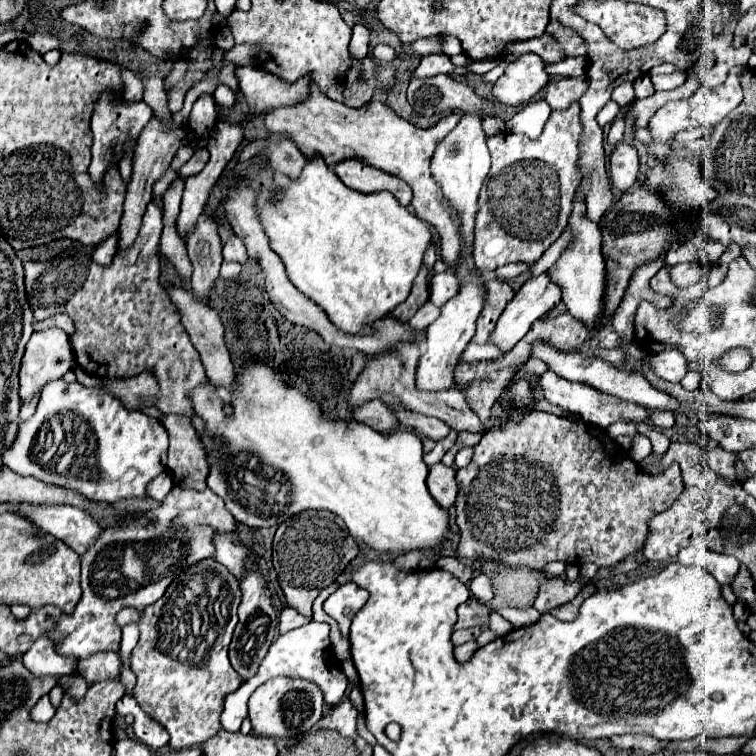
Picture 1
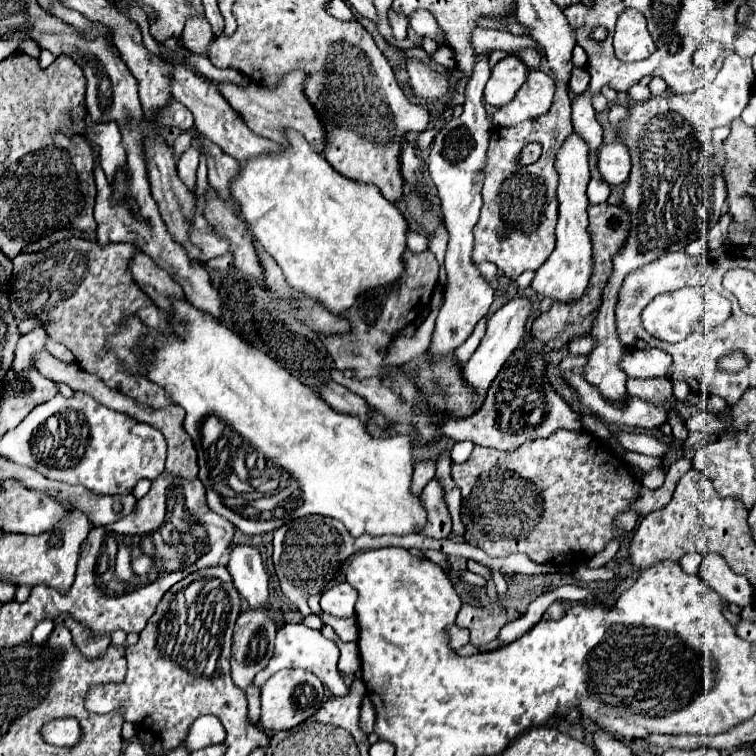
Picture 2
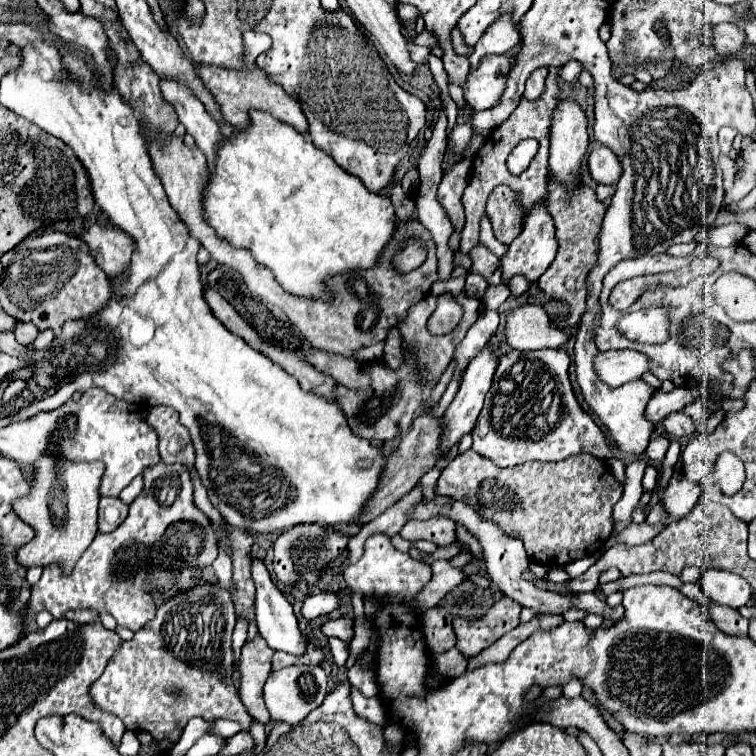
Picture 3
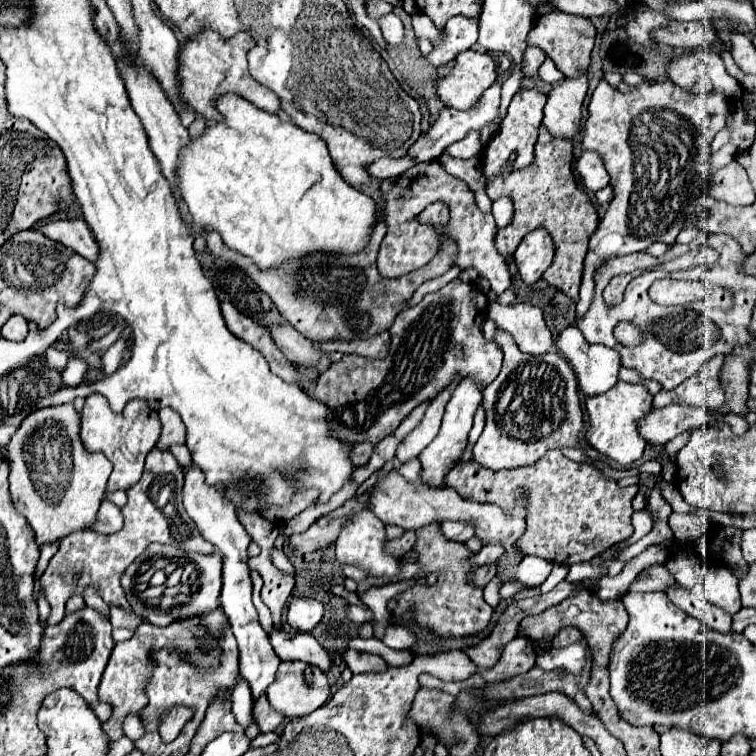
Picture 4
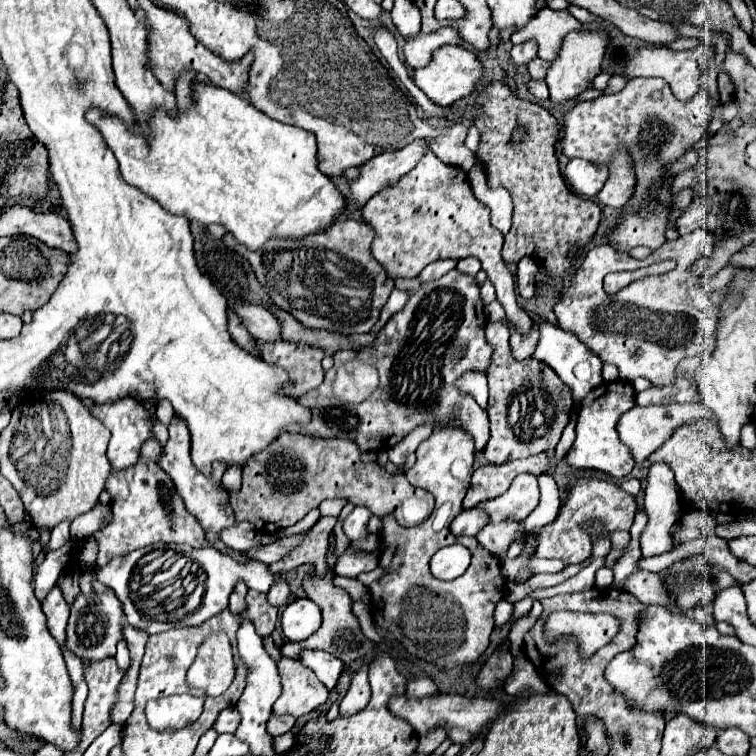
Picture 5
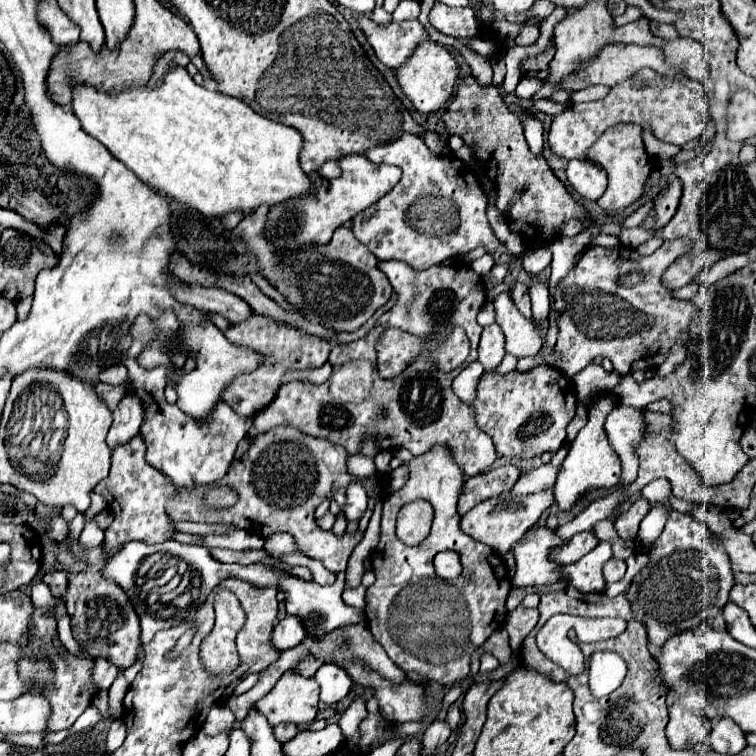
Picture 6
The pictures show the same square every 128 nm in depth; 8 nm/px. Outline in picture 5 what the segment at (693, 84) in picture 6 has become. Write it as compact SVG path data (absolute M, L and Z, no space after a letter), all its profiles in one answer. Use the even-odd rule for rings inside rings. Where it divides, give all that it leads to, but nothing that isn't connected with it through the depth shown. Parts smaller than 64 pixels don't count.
M634 78L620 92L580 102L566 114L560 146L568 158L584 158L594 164L610 166L614 154L626 150L632 160L632 170L636 174L634 194L606 232L606 242L618 252L630 252L636 246L656 250L666 242L664 234L676 196L670 190L674 176L668 174L668 164L680 160L706 136L714 106L716 102L710 98L706 88L702 88L692 100L680 102L666 80Z

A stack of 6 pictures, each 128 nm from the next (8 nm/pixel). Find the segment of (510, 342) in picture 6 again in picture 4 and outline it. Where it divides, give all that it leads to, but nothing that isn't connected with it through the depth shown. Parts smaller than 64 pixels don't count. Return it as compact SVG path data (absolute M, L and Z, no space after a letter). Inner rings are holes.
M438 160L422 162L410 170L406 170L394 190L386 196L386 224L388 232L384 236L384 242L378 252L378 270L382 276L388 278L398 278L404 276L412 270L422 268L432 260L432 256L438 250L438 234L420 222L416 222L416 216L434 200L444 200L450 206L452 220L448 226L448 234L458 242L458 260L456 264L460 268L474 268L482 278L486 278L496 294L502 294L508 284L510 284L510 274L506 268L504 258L498 254L494 246L494 232L496 232L496 222L492 214L482 214L474 202L474 194L468 188L466 182L460 178L450 176Z

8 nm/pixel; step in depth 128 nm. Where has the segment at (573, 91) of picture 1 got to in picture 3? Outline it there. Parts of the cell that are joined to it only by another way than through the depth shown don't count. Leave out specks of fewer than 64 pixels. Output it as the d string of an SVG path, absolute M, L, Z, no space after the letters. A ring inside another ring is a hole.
M538 68L530 74L530 78L526 80L526 90L524 90L524 98L534 102L538 100L544 90L546 90L546 76L548 76L548 70L546 68Z

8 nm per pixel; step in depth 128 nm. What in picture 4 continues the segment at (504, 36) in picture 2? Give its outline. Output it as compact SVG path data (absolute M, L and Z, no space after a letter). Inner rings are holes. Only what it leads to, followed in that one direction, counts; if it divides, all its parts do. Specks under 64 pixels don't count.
M417 12L412 16L412 26L417 38L426 38L432 45L438 45L445 37L444 30L439 30L424 14Z

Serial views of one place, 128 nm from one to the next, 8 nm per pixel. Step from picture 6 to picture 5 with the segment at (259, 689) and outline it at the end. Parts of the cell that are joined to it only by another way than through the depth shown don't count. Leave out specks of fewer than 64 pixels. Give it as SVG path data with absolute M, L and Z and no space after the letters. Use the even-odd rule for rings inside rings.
M329 538L329 545L331 547L327 555L327 572L324 577L318 582L308 582L308 576L304 578L304 590L308 594L308 598L312 598L320 610L322 610L322 626L304 642L286 642L284 646L284 654L290 658L298 658L300 648L314 648L314 650L324 650L330 652L332 656L340 658L344 664L350 664L356 658L364 658L370 650L372 650L372 640L368 640L358 624L358 618L352 612L352 598L348 596L348 592L342 588L338 588L331 584L331 574L336 564L337 555L335 553L335 539ZM422 676L418 680L408 682L408 698L424 698L424 696L438 696L440 688L434 680Z

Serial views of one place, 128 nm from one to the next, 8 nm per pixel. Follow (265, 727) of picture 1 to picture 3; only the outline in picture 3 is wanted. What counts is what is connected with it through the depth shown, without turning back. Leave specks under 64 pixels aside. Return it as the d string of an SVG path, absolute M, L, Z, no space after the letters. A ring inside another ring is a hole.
M288 666L278 672L272 672L264 684L266 708L274 722L300 724L314 708L318 708L328 694L328 680L320 666Z

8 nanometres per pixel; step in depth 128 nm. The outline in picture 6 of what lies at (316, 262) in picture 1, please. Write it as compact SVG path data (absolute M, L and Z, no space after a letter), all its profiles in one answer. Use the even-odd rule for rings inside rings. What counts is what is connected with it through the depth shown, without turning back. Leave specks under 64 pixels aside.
M174 68L160 88L128 88L118 96L98 94L92 86L76 86L72 110L82 128L100 140L114 158L132 170L144 184L186 204L194 212L210 218L222 218L230 212L252 214L258 206L278 206L288 200L314 192L310 176L300 166L302 134L296 128L272 122L256 114L238 98L198 86L186 68Z

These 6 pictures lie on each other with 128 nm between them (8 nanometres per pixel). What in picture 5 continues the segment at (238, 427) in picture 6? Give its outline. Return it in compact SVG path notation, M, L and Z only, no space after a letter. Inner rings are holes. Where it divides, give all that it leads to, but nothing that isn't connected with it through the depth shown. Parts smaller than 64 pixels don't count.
M178 416L172 420L170 424L170 440L162 452L162 458L160 458L160 466L172 476L174 484L176 484L176 490L178 494L182 496L184 504L186 504L186 510L200 522L204 534L206 534L206 540L210 544L218 542L220 540L220 532L234 526L236 524L236 518L234 518L234 510L230 506L230 494L222 490L222 474L226 468L216 468L216 472L212 474L212 478L206 478L198 472L198 468L192 464L190 460L190 432L184 424L184 420L180 420Z

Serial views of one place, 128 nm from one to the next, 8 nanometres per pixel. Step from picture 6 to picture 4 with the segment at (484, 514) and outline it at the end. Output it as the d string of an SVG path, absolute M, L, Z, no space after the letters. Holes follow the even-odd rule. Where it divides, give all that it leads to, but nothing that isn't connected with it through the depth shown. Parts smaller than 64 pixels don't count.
M442 522L440 530L444 534L444 538L454 540L454 542L466 542L472 538L472 528L464 522Z

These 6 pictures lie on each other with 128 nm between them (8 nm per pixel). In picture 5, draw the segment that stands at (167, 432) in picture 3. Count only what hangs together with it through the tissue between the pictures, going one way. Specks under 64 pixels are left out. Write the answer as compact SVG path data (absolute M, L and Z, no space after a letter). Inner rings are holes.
M160 400L158 406L156 406L156 418L164 424L164 426L170 426L172 418L176 416L176 412L172 410L172 406L168 404L168 400Z

